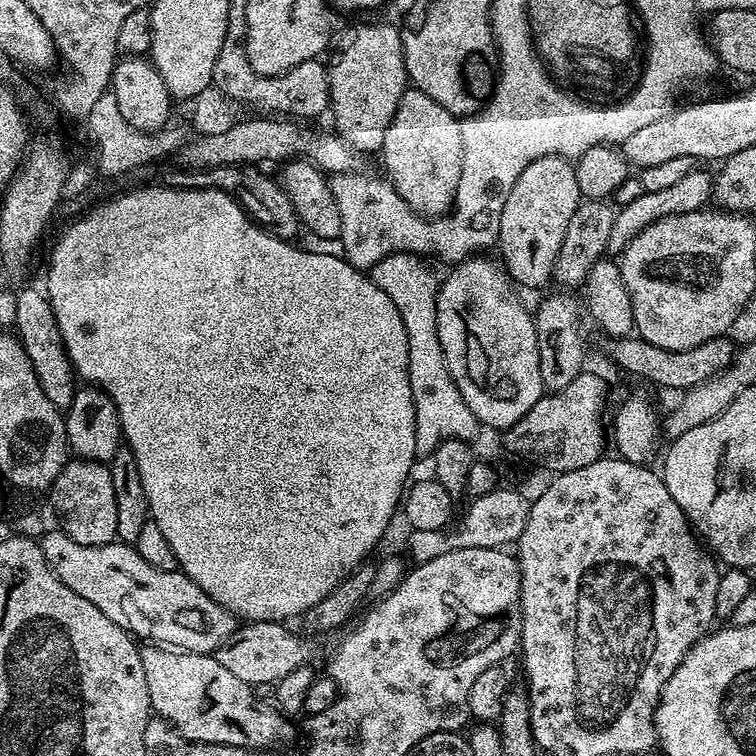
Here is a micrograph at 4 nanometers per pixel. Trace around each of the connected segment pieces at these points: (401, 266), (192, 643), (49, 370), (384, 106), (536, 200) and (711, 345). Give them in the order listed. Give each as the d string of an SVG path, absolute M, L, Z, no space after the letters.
M411 252L390 253L370 269L370 278L390 302L398 310L402 318L402 326L406 326L406 342L408 343L408 373L410 374L410 390L412 401L416 407L416 454L420 458L431 457L439 444L444 440L475 441L476 431L482 428L480 420L466 406L466 398L462 394L453 391L452 408L460 412L452 420L456 429L451 432L446 425L436 425L436 388L443 384L452 384L452 375L446 366L446 358L442 354L442 342L438 342L438 322L436 321L436 294L438 280L432 277L432 272L424 264L425 261L419 255Z
M53 530L38 540L40 552L45 562L51 566L52 573L63 584L70 586L74 594L82 594L86 602L94 602L110 622L131 634L137 641L151 642L156 646L167 646L182 652L199 652L201 654L215 653L216 649L232 637L238 627L237 617L227 608L214 602L183 572L177 570L167 572L150 566L136 552L135 547L123 542L113 542L106 545L82 545L70 538L63 530Z
M21 287L15 293L16 322L14 328L18 333L20 344L23 345L34 366L36 377L42 386L42 394L46 394L46 398L50 398L50 402L54 402L56 408L67 410L72 405L72 399L78 387L72 371L72 363L68 361L68 355L58 330L58 322L54 318L54 310L48 302L47 295L41 289L39 292L36 288L28 287Z
M395 23L392 24L352 24L340 37L335 37L334 48L336 44L336 53L332 56L332 61L327 61L328 69L328 98L330 101L330 117L336 123L335 131L349 144L351 148L356 149L361 154L369 154L368 152L379 153L384 146L384 135L390 126L390 122L394 118L394 114L398 110L398 102L402 98L402 94L409 87L410 81L408 71L404 65L404 47L402 46L402 38L400 37L399 27Z
M543 156L518 174L518 182L514 182L502 206L498 248L508 275L521 289L540 288L553 279L566 226L570 226L580 203L576 166L567 156Z
M612 338L607 343L613 362L622 371L632 376L641 376L660 388L679 390L696 390L707 380L715 380L717 376L727 373L731 364L733 367L738 356L737 345L732 345L728 338L704 342L702 346L694 346L690 350L666 350L639 338Z

